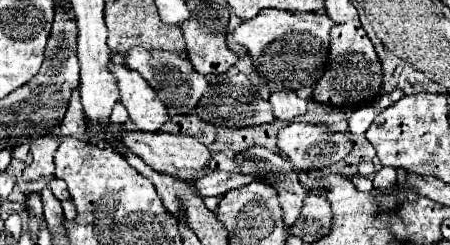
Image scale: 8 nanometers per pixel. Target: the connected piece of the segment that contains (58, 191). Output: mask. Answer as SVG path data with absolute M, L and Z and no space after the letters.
M52 177L49 180L49 188L51 188L51 192L53 192L53 196L55 196L57 200L61 200L61 202L71 200L71 194L69 194L69 190L67 190L67 186L65 186L63 180Z

